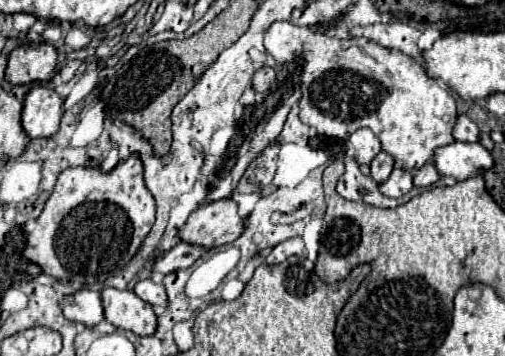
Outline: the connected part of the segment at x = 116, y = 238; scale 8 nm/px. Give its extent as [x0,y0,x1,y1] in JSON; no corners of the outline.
[23,156,155,286]

